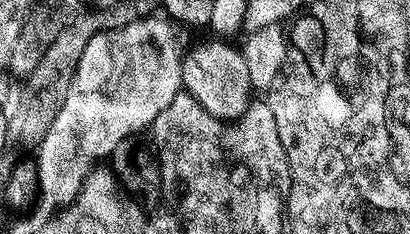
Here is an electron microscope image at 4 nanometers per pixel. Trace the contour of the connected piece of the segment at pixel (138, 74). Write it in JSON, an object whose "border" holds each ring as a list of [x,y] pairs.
{"border":[[[139,19],[126,25],[125,28],[96,32],[82,50],[73,76],[78,78],[86,76],[86,86],[94,86],[96,82],[96,96],[94,98],[72,96],[70,104],[62,106],[57,120],[48,132],[48,137],[39,137],[34,163],[37,172],[38,204],[40,200],[40,212],[44,218],[51,217],[57,210],[63,209],[69,197],[77,191],[82,171],[80,172],[80,156],[72,149],[72,140],[80,147],[80,152],[86,159],[96,160],[92,162],[101,161],[108,158],[108,150],[113,144],[125,143],[129,139],[127,136],[132,136],[143,128],[145,131],[152,125],[154,118],[158,118],[158,114],[162,114],[162,110],[166,110],[166,106],[170,106],[170,102],[174,102],[174,98],[181,95],[184,79],[182,52],[176,49],[176,40],[172,37],[171,30],[167,28],[169,25],[163,19],[160,19],[161,21],[154,19]]]}

